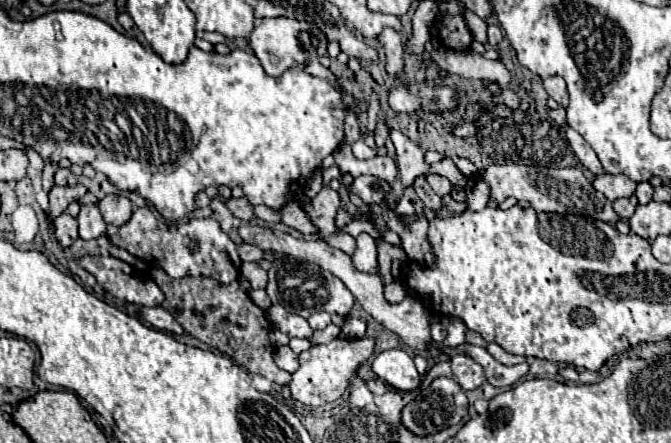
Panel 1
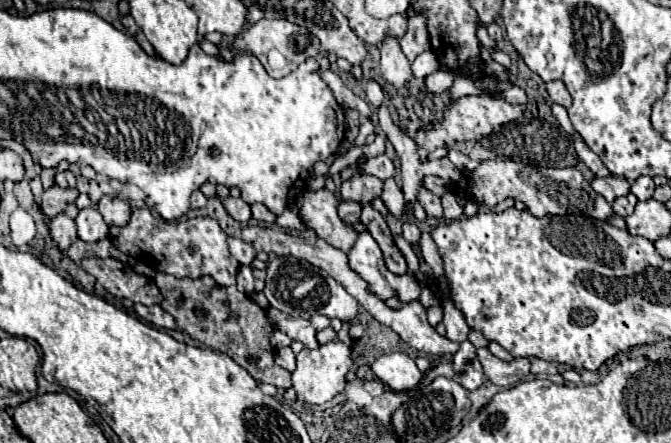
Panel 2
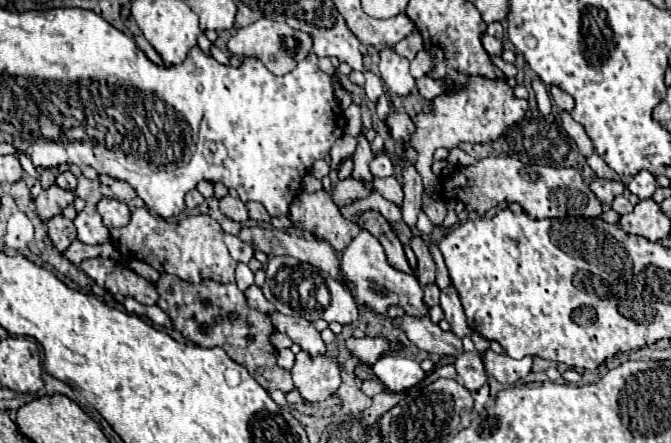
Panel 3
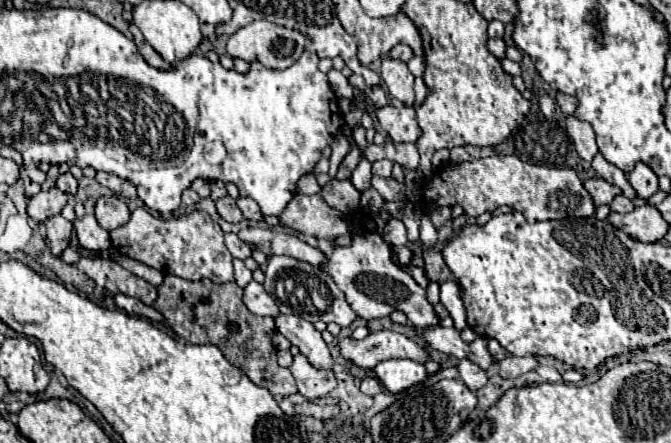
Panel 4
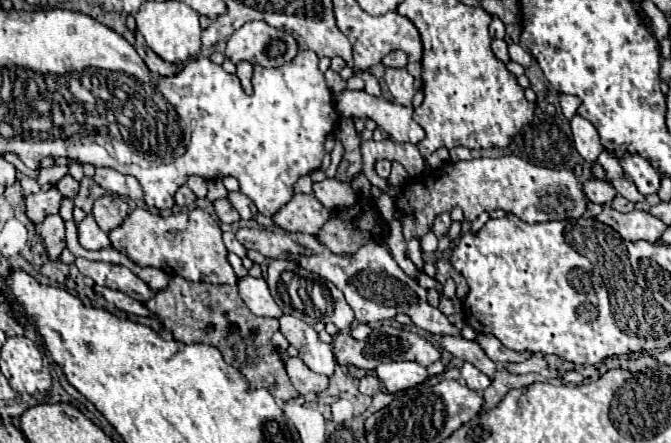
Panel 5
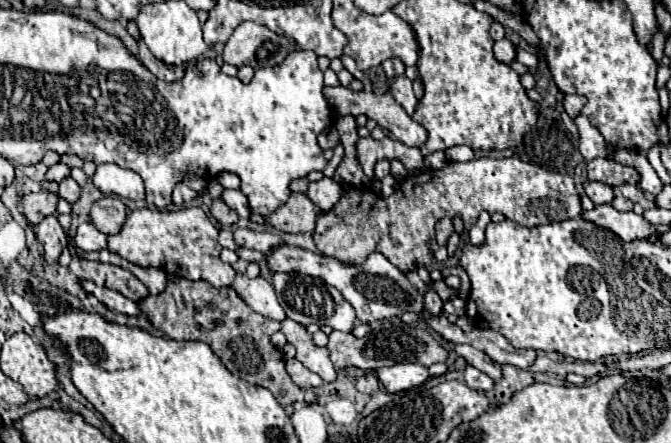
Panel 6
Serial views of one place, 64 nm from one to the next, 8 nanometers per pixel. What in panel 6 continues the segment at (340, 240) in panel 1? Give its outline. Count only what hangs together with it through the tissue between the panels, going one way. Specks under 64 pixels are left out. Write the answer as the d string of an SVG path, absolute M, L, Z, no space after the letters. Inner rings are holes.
M292 194L290 200L266 220L282 232L314 232L320 214L322 210L306 194Z

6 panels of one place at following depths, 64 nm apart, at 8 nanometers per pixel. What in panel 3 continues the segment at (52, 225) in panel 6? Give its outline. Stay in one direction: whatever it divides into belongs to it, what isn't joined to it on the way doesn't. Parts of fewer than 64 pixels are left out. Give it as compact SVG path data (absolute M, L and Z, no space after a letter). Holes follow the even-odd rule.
M62 214L54 216L52 220L48 220L46 226L48 226L48 236L54 242L58 252L64 252L76 240L76 226L74 226L74 222L64 218Z

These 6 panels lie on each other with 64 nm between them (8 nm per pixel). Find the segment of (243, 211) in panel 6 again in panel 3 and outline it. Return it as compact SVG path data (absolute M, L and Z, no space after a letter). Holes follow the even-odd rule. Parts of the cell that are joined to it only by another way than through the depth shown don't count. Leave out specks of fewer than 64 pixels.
M246 202L246 208L248 208L248 214L252 220L258 220L258 222L270 222L270 214L266 212L266 208L258 202Z

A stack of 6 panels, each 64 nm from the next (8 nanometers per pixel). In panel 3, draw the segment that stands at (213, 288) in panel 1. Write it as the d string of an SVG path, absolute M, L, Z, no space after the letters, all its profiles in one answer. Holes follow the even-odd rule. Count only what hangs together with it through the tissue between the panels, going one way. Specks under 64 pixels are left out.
M162 274L156 282L156 288L160 292L158 306L172 318L174 328L182 332L184 338L206 348L222 348L234 362L244 366L248 374L266 390L294 390L290 372L276 364L276 348L270 344L270 334L274 332L270 316L256 308L250 308L246 296L236 288L236 284L218 284L214 280L202 280L198 286L180 280L178 276Z

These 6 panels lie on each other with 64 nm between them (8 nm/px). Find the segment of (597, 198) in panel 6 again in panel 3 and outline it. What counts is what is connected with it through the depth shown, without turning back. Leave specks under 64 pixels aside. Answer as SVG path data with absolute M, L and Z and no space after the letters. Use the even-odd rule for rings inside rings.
M594 178L590 182L590 190L600 198L600 202L604 206L610 206L614 196L618 194L624 194L626 186L622 182L616 182L616 180L602 180L602 178Z

